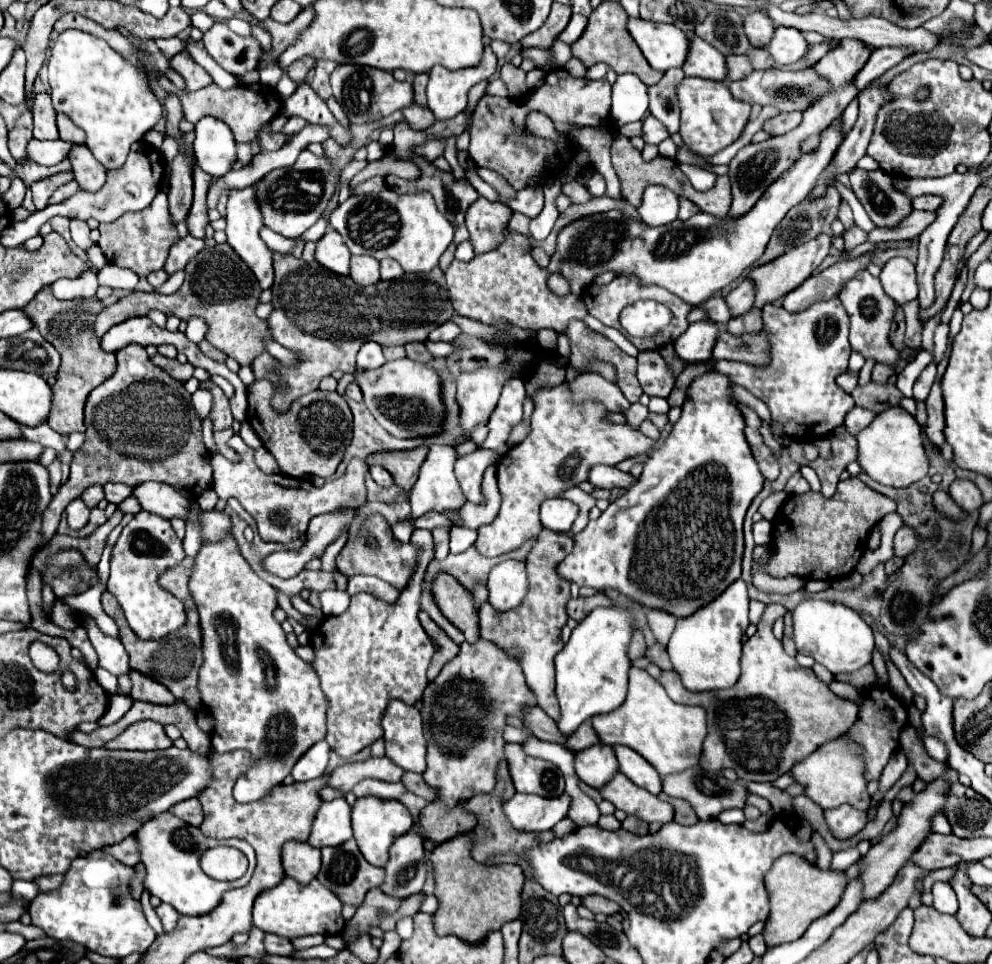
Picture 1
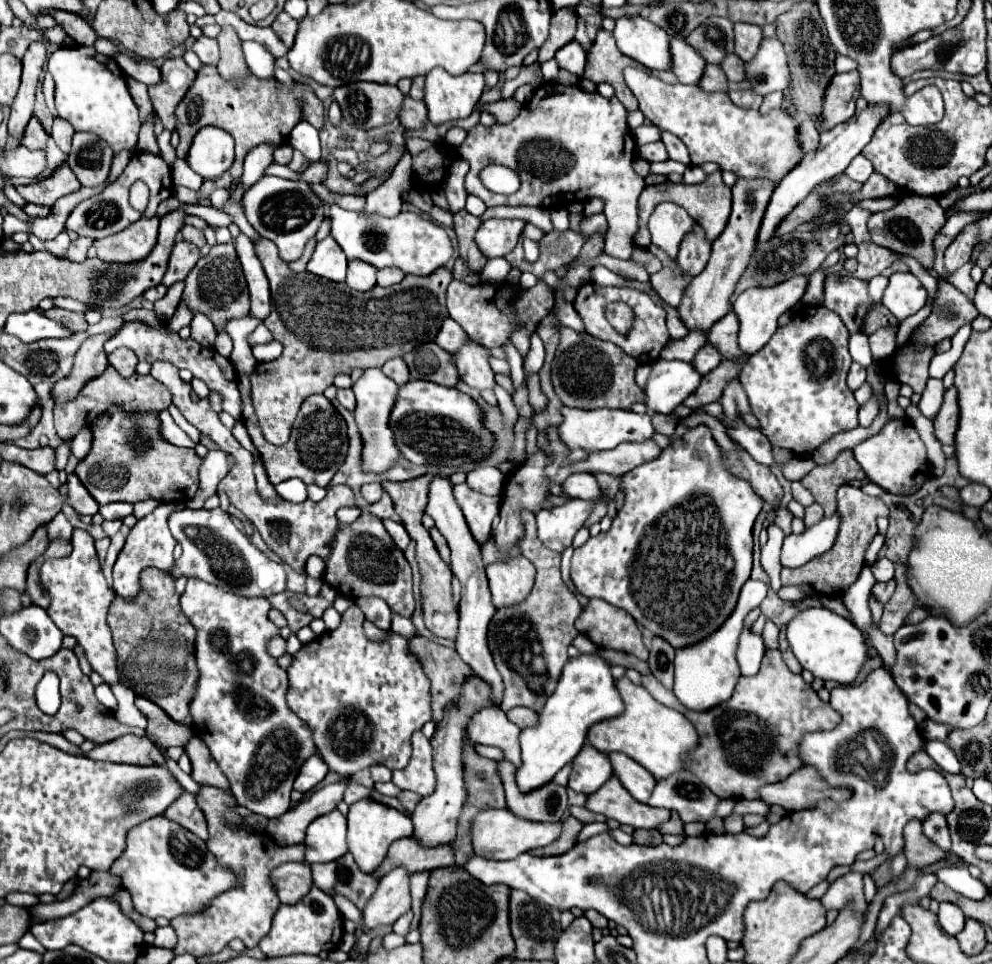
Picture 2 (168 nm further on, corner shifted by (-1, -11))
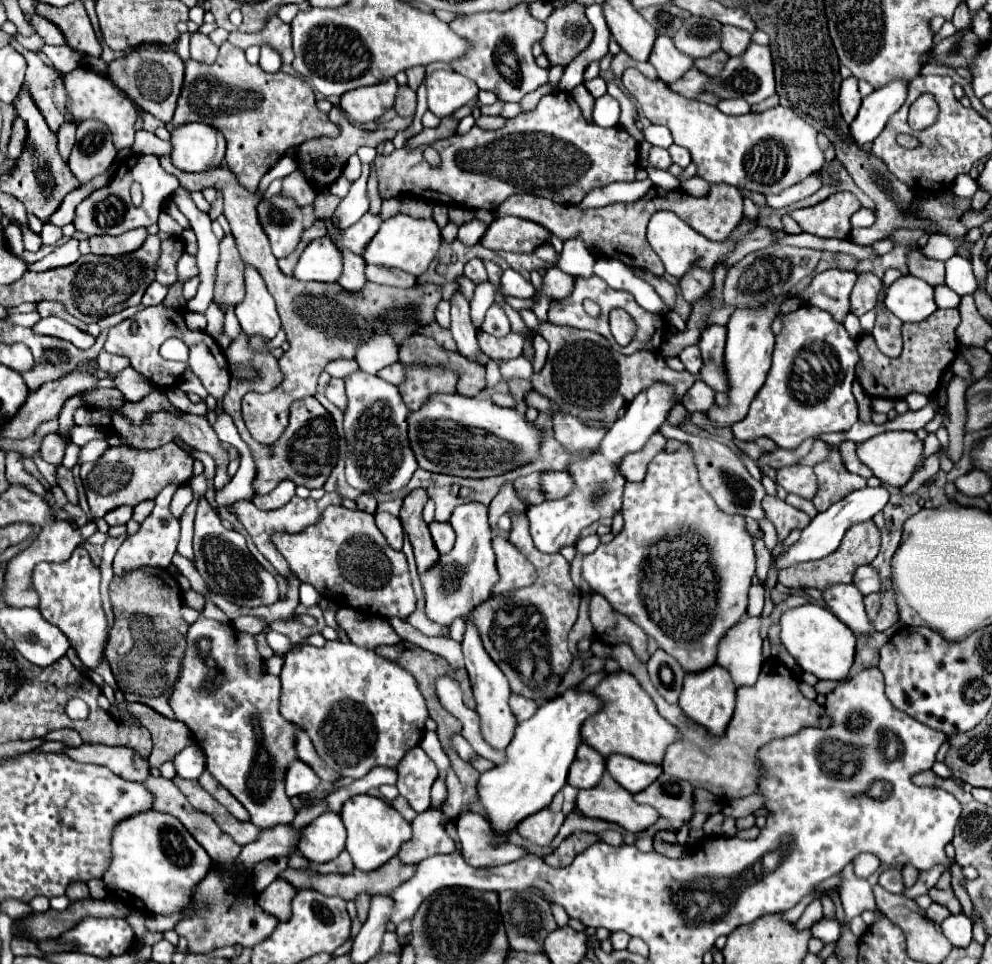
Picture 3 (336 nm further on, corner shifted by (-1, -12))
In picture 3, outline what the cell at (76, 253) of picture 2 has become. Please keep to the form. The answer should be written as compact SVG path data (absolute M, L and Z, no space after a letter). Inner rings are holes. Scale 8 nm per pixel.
M70 238L66 244L58 246L52 254L48 254L46 258L42 258L40 262L32 262L32 264L26 264L26 266L28 266L28 270L42 272L42 270L50 270L50 268L60 268L60 266L74 264L78 258L80 258L78 240Z

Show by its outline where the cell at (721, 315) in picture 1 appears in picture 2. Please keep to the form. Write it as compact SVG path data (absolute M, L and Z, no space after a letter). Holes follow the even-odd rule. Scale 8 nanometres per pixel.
M688 333L680 341L670 341L664 347L664 351L660 353L660 359L666 359L666 361L690 361L692 355L704 343L706 343L706 333Z

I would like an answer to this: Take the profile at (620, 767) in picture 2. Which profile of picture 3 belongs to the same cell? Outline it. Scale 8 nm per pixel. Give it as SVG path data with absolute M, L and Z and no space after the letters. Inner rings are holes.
M610 754L606 758L606 770L630 794L636 794L636 792L648 788L662 774L660 766L638 762L624 754Z

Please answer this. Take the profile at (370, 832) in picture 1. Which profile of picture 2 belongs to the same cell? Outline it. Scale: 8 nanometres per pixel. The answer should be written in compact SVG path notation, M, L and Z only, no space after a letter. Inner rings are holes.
M360 799L352 803L346 819L348 819L348 851L354 855L358 867L364 873L374 873L376 867L380 867L380 863L388 853L388 847L396 839L412 835L412 821L406 813L386 807L374 799Z

